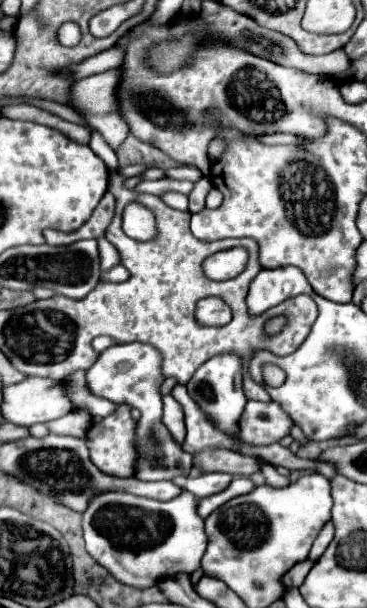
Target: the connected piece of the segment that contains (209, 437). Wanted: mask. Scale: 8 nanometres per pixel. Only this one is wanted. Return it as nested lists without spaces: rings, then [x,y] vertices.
[[[176,385],[172,389],[172,397],[184,409],[184,421],[186,429],[188,429],[188,435],[186,435],[186,441],[184,441],[182,447],[184,447],[186,453],[196,453],[196,451],[200,451],[204,447],[226,447],[226,449],[236,451],[232,439],[228,435],[216,431],[216,427],[200,413],[198,405],[190,399],[187,387]]]

